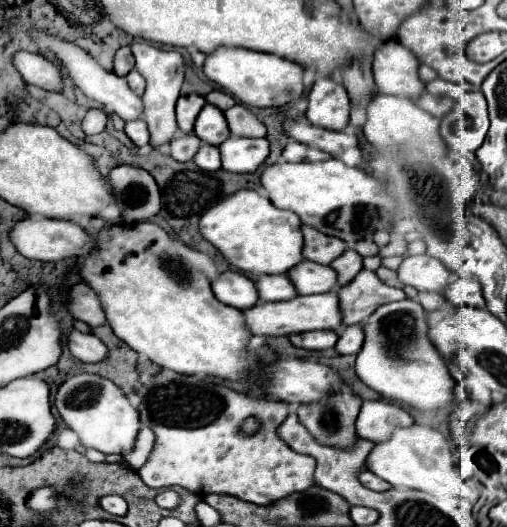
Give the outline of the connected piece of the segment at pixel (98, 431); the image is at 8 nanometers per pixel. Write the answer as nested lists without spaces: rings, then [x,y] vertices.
[[[77,374],[59,386],[55,406],[65,424],[79,434],[85,448],[95,448],[105,454],[127,454],[135,444],[141,420],[139,412],[129,404],[127,396],[111,380],[97,374]]]

